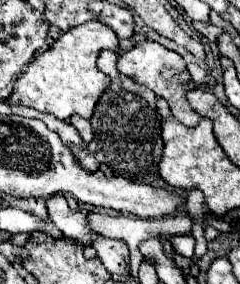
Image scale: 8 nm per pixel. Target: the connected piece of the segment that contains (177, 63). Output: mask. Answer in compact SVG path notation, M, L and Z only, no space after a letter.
M140 41L140 43L136 43L130 51L122 53L122 55L118 57L118 71L120 71L122 75L134 79L134 81L140 83L140 85L146 85L146 87L152 89L158 97L164 97L164 99L170 103L172 115L174 115L180 123L184 123L184 125L188 125L188 127L196 127L196 125L200 123L202 117L200 117L200 115L188 105L188 101L186 101L186 91L192 87L192 79L190 79L190 75L188 75L188 69L186 69L184 59L182 59L178 53L174 53L174 51L162 47L160 43L154 43L154 41Z

